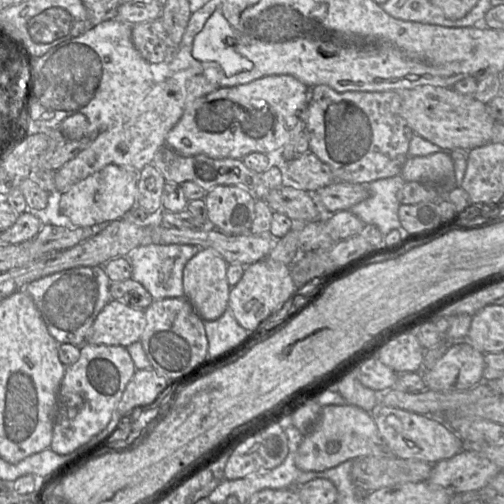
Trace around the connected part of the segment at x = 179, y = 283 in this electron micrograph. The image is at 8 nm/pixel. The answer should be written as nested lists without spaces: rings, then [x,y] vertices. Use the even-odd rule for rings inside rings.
[[[148,244],[140,245],[125,257],[131,263],[131,279],[139,282],[154,300],[165,298],[184,298],[183,271],[188,261],[202,250],[199,246],[186,244]]]

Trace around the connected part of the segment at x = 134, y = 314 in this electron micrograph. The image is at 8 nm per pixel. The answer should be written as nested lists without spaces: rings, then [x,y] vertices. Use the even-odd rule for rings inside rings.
[[[111,300],[96,317],[85,343],[126,348],[140,342],[145,326],[145,310]]]

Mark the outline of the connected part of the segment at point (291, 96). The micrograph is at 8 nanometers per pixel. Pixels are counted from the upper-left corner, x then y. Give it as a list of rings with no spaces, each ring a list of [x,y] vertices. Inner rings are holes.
[[[291,75],[265,76],[247,84],[220,87],[197,98],[166,137],[166,145],[183,156],[204,154],[213,159],[243,159],[253,152],[267,154],[283,147],[310,100],[310,88]]]

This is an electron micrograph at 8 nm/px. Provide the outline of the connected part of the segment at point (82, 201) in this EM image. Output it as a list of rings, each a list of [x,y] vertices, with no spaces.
[[[116,164],[105,166],[61,194],[61,214],[68,217],[75,227],[90,227],[122,218],[137,204],[138,173]]]

